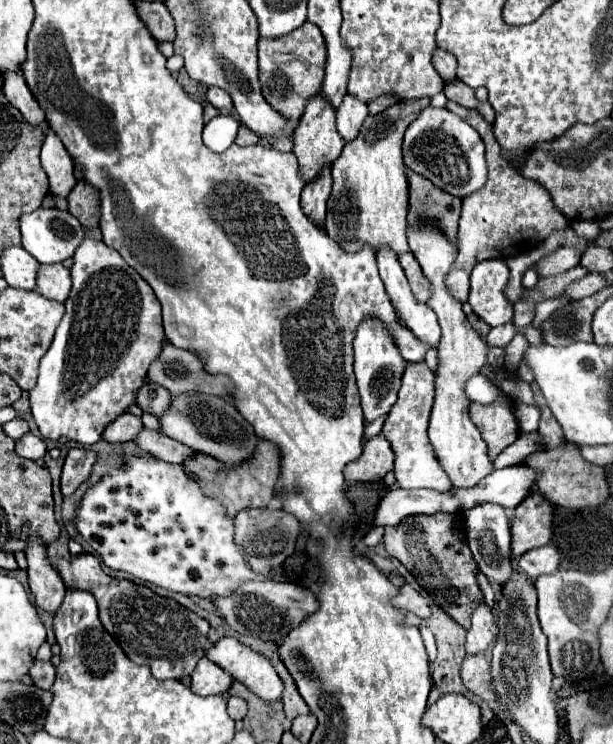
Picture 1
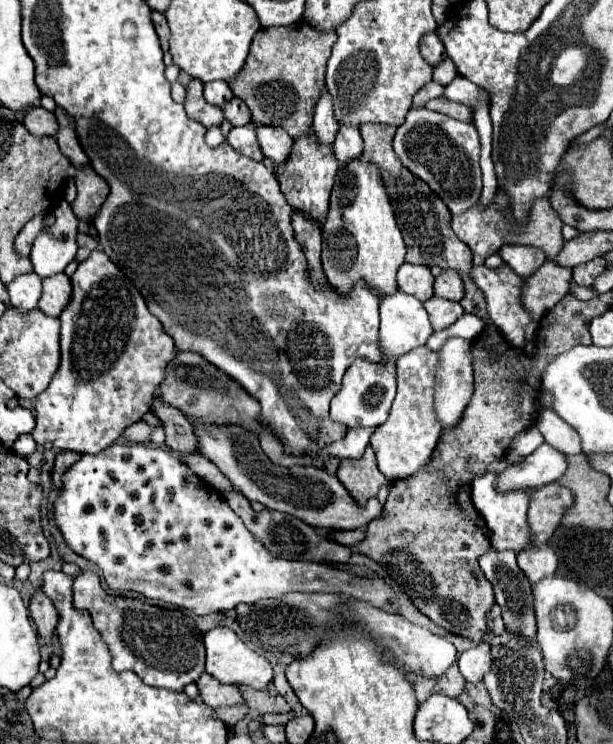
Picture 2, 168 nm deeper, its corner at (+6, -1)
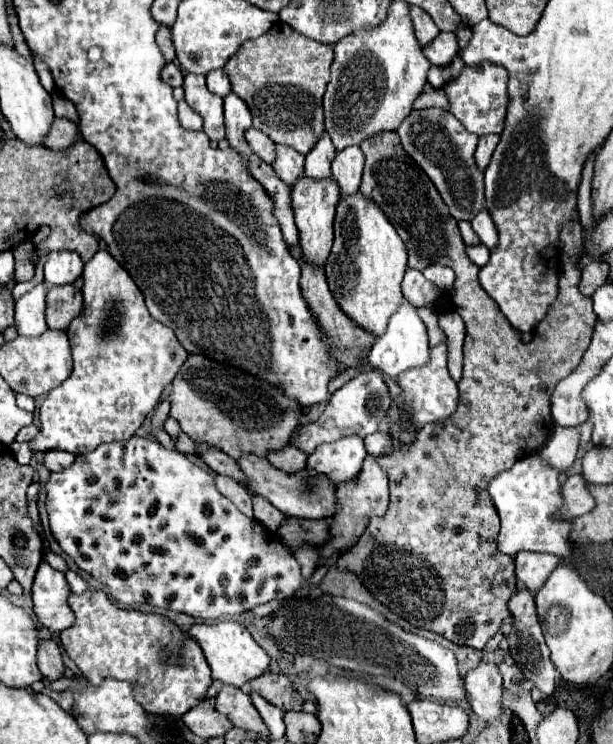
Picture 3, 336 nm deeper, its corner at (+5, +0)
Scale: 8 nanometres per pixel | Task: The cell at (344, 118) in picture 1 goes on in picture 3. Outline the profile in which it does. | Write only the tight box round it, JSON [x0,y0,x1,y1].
[333,145,365,197]

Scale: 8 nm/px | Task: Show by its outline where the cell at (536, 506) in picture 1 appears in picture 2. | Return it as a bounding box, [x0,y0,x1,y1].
[528,484,572,546]

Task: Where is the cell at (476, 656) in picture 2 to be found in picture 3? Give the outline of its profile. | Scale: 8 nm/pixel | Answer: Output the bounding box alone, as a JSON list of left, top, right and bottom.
[465,663,503,725]

